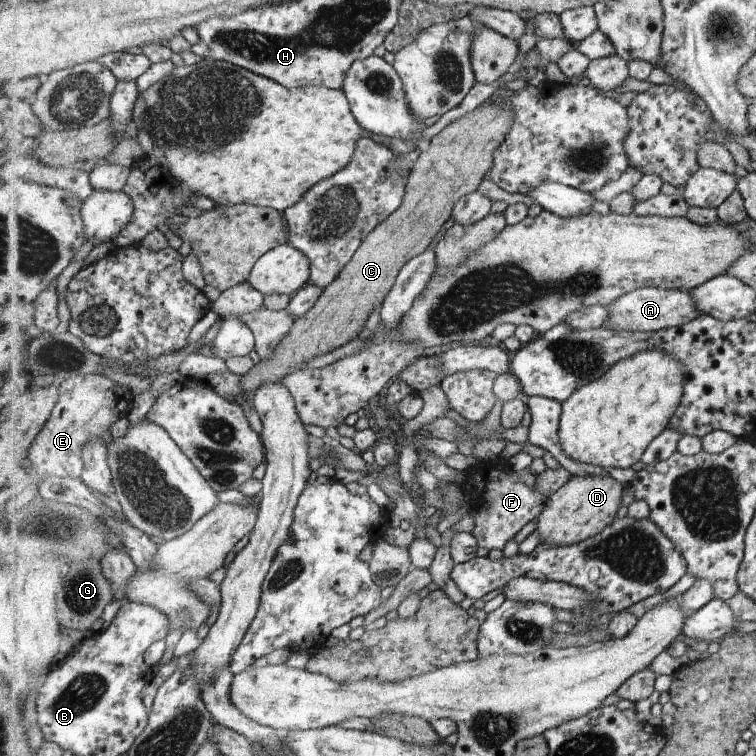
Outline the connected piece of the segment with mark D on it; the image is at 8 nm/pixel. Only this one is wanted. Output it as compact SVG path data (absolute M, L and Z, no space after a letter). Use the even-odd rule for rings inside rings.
M615 472L595 477L573 475L567 484L548 497L544 511L538 516L536 529L540 542L549 542L552 546L571 546L601 534L617 519L615 516L622 507L625 487L625 481Z

